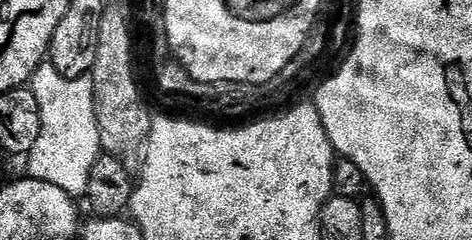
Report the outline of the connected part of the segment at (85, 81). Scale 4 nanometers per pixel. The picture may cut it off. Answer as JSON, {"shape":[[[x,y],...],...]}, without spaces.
{"shape":[[[43,64],[35,70],[28,86],[34,96],[34,105],[38,107],[40,120],[36,144],[28,155],[29,177],[55,186],[71,196],[85,195],[95,173],[94,161],[102,150],[94,112],[94,85],[89,77],[64,78],[54,66]]]}

